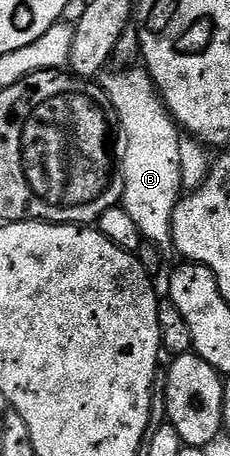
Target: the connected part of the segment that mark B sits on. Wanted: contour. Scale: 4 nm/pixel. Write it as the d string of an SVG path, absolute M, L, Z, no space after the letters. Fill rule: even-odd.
M145 69L122 70L119 74L106 72L101 75L100 85L110 98L114 109L117 129L122 134L122 154L120 150L120 173L122 175L121 205L132 216L136 228L140 228L143 239L162 250L173 247L172 212L184 191L180 180L180 127L162 103L162 97L154 89L154 82Z

